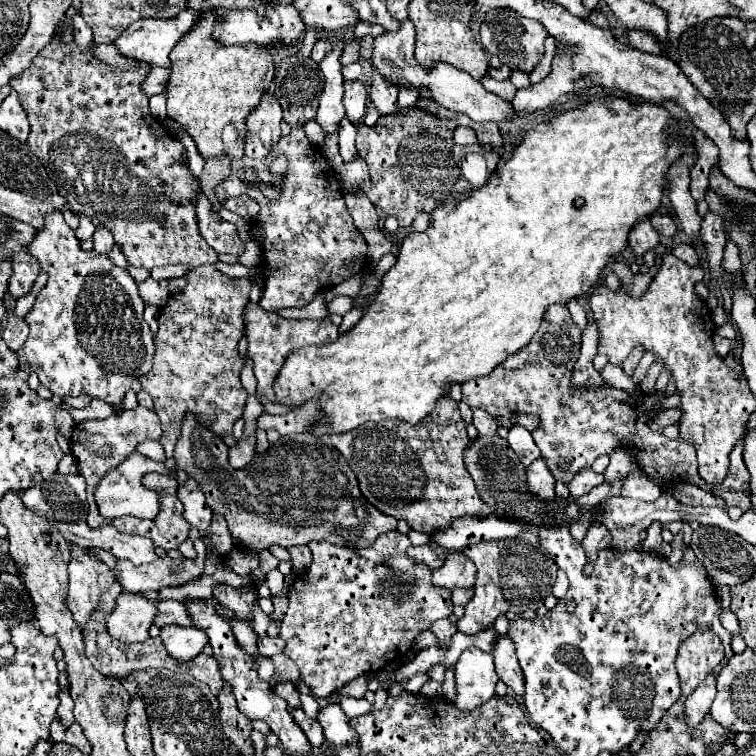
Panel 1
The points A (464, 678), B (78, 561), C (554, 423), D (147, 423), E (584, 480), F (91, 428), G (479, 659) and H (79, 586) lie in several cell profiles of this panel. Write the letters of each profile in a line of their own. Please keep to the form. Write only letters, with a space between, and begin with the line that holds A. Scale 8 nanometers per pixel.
A G
B H
C
D F
E

